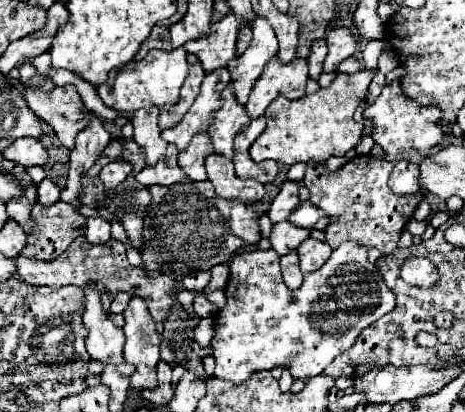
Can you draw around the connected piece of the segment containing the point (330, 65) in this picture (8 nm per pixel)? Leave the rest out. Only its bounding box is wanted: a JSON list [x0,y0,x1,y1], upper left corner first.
[323,28,357,72]

